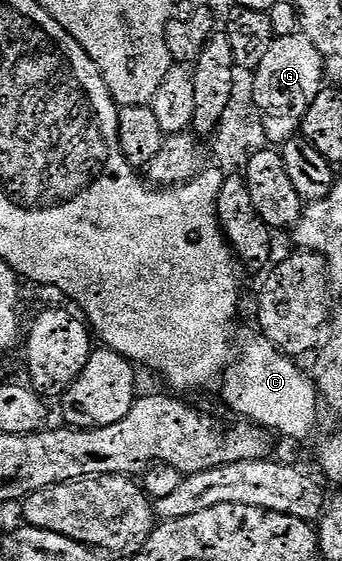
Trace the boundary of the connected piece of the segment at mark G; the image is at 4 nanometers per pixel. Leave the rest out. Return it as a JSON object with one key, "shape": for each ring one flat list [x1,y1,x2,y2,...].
{"shape":[[293,31,282,36,279,34,265,46,254,72,256,78,250,81,250,88,264,119,267,140,272,143,283,143,297,136,300,122,303,121,310,103,314,103,314,99,326,85,321,53,302,32]]}

